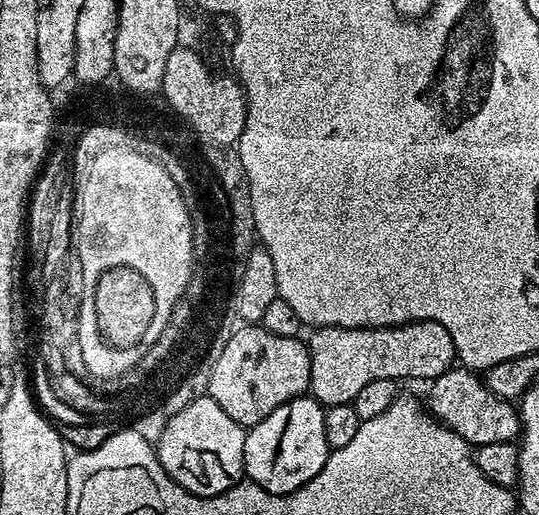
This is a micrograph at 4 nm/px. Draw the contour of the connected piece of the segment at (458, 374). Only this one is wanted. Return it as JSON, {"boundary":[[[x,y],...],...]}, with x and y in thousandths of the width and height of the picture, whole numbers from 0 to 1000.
{"boundary":[[[839,715],[798,744],[800,767],[788,773],[788,788],[813,819],[831,827],[848,847],[865,854],[876,870],[900,862],[955,858],[967,843],[967,804],[950,783],[915,769],[902,740],[889,734],[879,717]]]}

